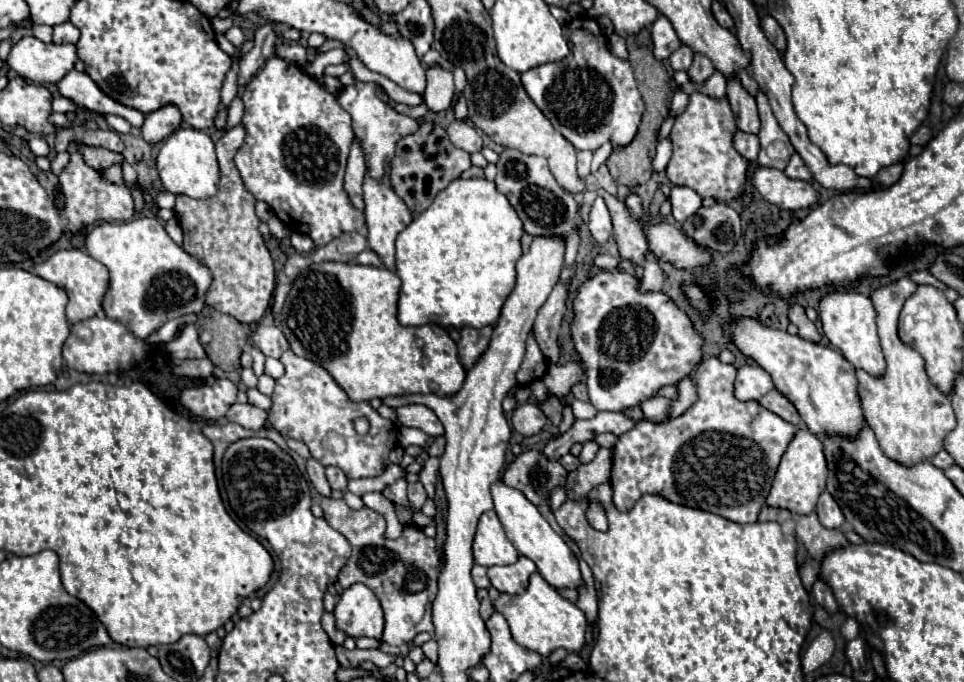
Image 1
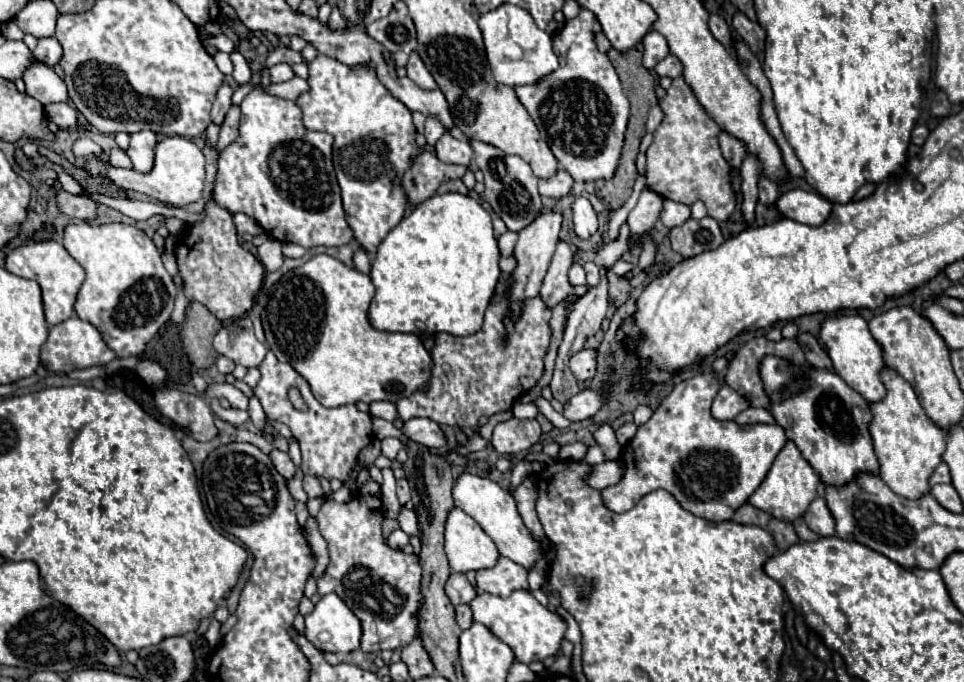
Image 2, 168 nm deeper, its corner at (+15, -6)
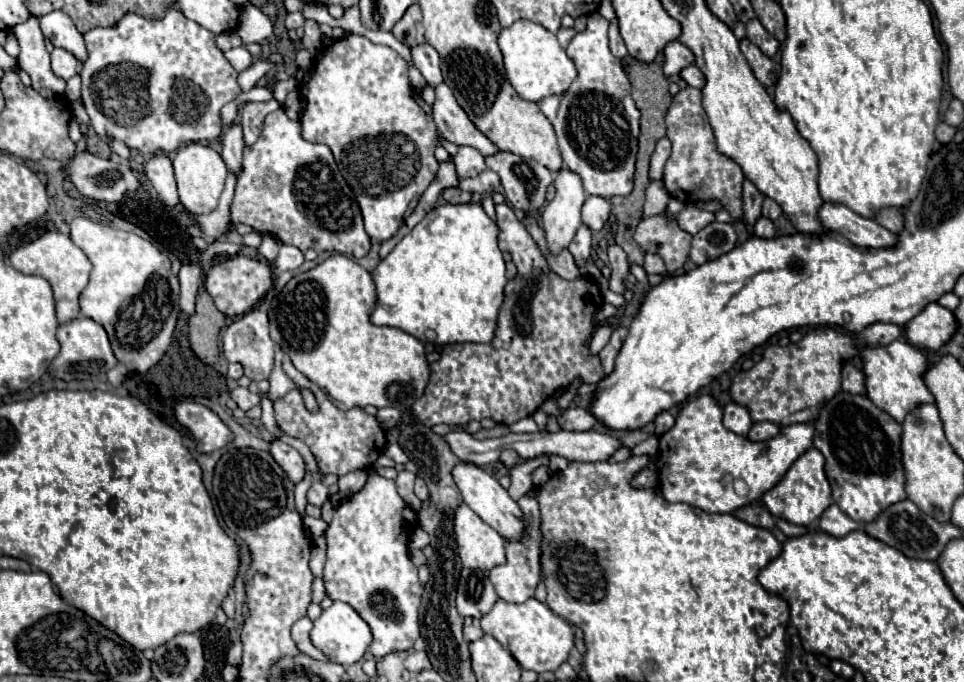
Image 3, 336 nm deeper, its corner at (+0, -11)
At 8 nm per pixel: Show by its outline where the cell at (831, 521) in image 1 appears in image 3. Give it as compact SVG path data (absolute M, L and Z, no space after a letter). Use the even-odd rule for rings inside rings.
M832 503L824 515L820 515L818 519L818 527L834 537L844 537L848 535L850 531L856 531L858 529L858 523L852 521L836 503Z

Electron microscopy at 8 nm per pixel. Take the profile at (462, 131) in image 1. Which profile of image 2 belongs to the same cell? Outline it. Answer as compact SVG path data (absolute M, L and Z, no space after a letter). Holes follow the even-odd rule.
M445 132L437 144L435 144L435 154L439 160L447 162L447 164L463 164L469 166L469 160L473 156L473 150L469 146L469 142L465 140L455 140L449 132Z

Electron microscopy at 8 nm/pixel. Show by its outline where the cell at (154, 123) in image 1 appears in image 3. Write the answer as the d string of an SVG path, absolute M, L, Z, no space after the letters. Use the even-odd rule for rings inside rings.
M164 153L154 155L144 165L144 171L146 171L146 177L152 183L154 191L158 193L158 199L162 203L166 203L168 207L176 207L180 203L180 199L178 199L178 191L176 191L172 161Z

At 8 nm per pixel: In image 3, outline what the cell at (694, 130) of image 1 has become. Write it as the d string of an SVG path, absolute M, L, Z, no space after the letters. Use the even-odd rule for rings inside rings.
M686 87L672 97L672 103L666 113L666 137L672 143L672 153L664 169L664 185L668 193L672 193L672 197L686 203L716 199L724 205L724 209L732 215L734 221L740 221L744 173L732 159L718 153L712 127L702 107L700 89ZM700 193L708 193L708 195L700 195Z

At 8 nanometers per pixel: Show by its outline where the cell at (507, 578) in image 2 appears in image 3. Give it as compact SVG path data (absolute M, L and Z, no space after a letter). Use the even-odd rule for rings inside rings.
M524 495L518 501L518 507L522 511L524 519L524 539L520 541L506 541L506 563L500 567L494 567L490 571L490 581L498 593L500 599L508 603L524 603L526 599L534 597L534 589L540 583L540 515L538 515L538 503L534 497Z

